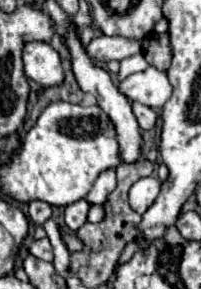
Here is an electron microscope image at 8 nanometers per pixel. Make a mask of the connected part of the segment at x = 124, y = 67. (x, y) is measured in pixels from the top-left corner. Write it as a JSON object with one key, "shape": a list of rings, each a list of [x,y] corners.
{"shape":[[[139,53],[132,57],[128,57],[120,61],[120,70],[118,72],[118,78],[120,81],[124,80],[129,75],[143,71],[149,66],[144,55]]]}

